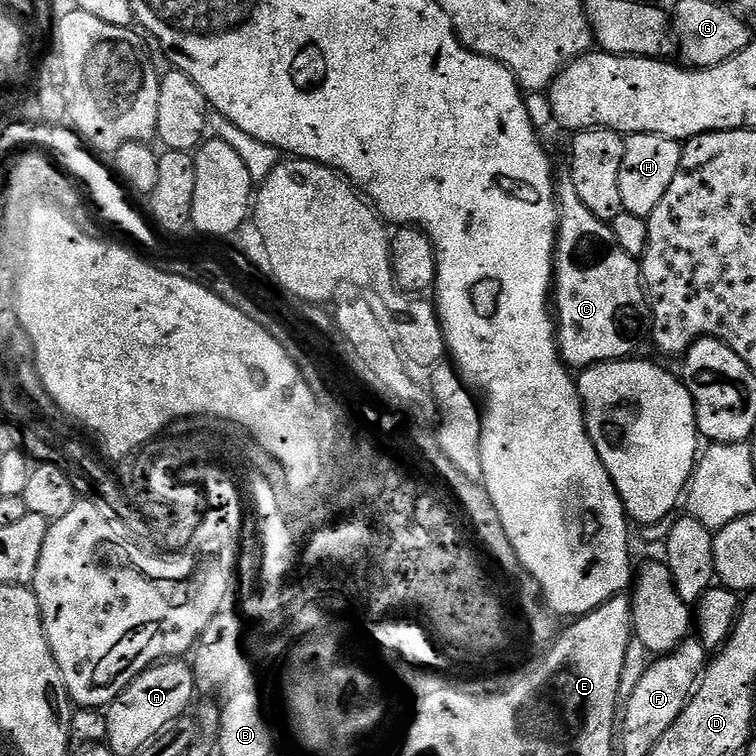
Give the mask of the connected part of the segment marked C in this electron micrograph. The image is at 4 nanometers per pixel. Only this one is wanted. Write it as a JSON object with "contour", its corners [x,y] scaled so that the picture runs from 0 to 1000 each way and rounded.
{"contour":[[[746,230],[746,234],[739,234],[738,242],[735,245],[735,263],[738,266],[738,274],[741,276],[741,300],[735,304],[735,341],[733,345],[733,422],[735,426],[735,456],[741,460],[741,474],[746,478],[747,481],[751,483],[753,488],[757,489],[784,487],[787,481],[800,481],[802,479],[807,479],[808,476],[829,476],[837,470],[837,467],[840,467],[836,464],[839,464],[840,460],[851,452],[851,450],[854,450],[854,446],[860,439],[860,430],[862,427],[862,411],[860,411],[860,409],[857,407],[857,388],[852,384],[852,366],[847,362],[847,344],[840,339],[828,336],[828,331],[823,331],[823,325],[817,325],[815,323],[815,316],[812,315],[812,310],[810,308],[808,295],[792,291],[791,288],[786,288],[786,283],[780,283],[779,275],[775,274],[775,267],[770,267],[770,262],[765,262],[765,251],[759,251],[759,241],[757,239],[755,231]]]}

